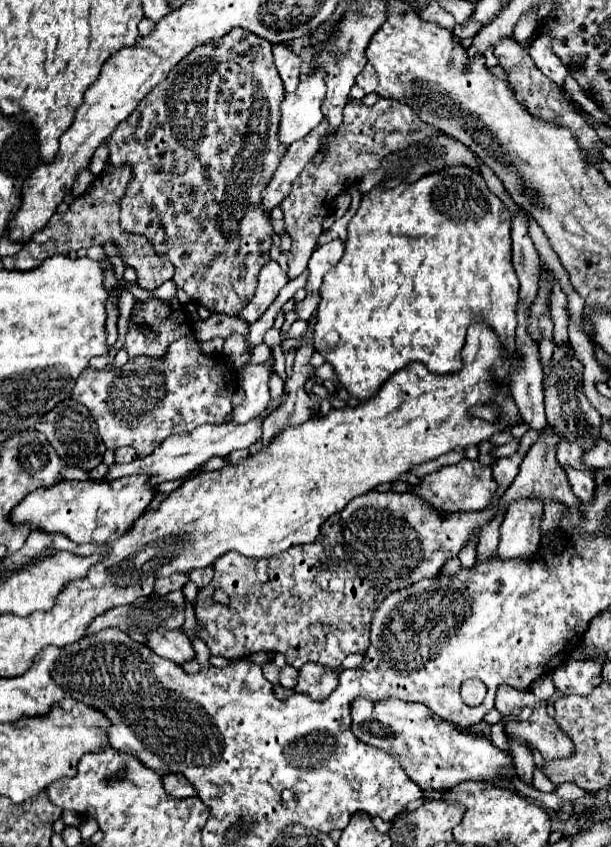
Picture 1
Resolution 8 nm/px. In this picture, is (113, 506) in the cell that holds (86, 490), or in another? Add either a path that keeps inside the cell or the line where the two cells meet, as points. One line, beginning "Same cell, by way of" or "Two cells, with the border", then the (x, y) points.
Same cell, by way of (100, 494)

